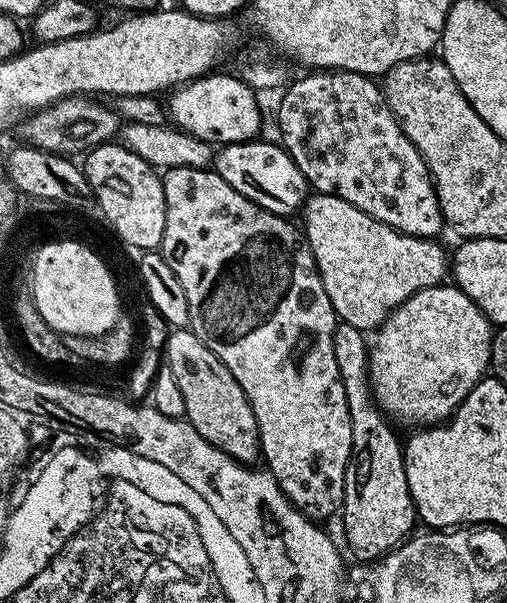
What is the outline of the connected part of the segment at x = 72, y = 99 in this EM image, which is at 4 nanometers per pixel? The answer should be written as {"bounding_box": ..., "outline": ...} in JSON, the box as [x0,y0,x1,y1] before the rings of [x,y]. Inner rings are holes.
{"bounding_box":[18,95,122,157],"outline":[[[71,95],[68,99],[59,99],[50,107],[31,112],[19,124],[18,132],[25,144],[38,150],[55,152],[57,155],[76,157],[76,154],[87,153],[99,143],[107,143],[117,138],[122,127],[122,120],[111,106],[92,97]]]}

